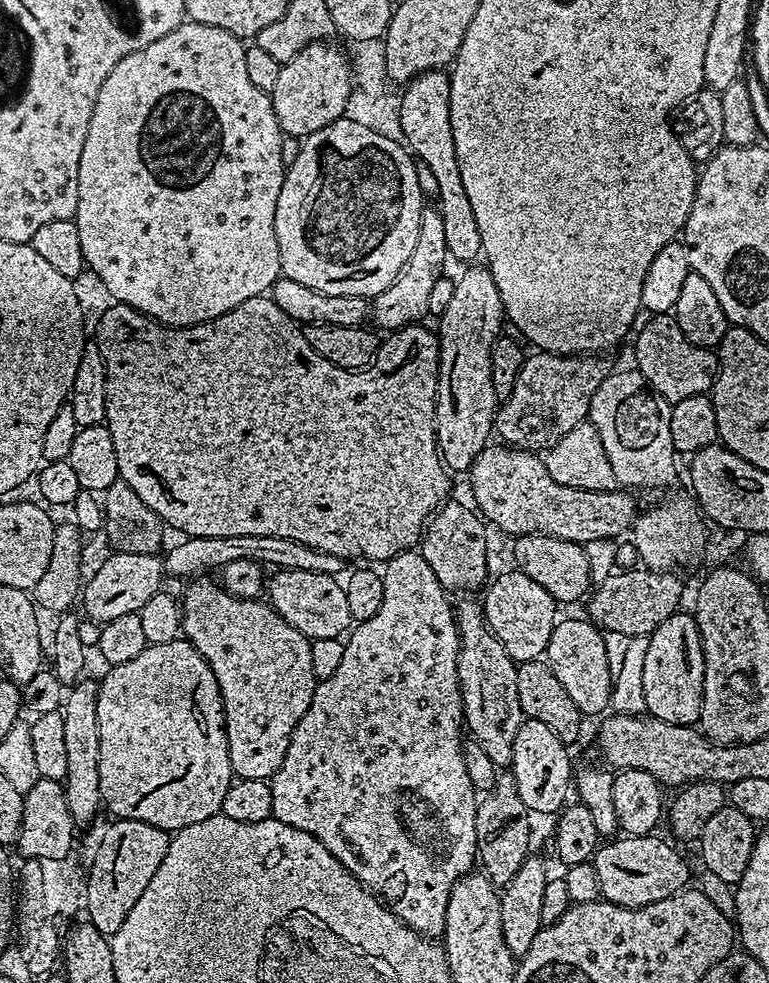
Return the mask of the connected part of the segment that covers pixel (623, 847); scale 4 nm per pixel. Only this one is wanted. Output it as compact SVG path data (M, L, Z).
M660 834L621 835L611 842L601 843L590 862L598 876L601 897L623 908L641 908L662 902L662 898L670 898L676 892L685 891L687 884L684 883L694 876L687 862Z

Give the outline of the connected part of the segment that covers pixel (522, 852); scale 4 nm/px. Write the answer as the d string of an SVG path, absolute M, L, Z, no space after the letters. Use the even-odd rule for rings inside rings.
M501 771L493 788L483 793L482 799L476 805L476 854L479 867L491 884L497 886L508 884L510 878L518 874L518 866L522 866L522 862L530 855L528 843L532 840L532 824L528 819L530 813L526 802L522 802L522 794L518 794L518 782L512 777L511 771Z

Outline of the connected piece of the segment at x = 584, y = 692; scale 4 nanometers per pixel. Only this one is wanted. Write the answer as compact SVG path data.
M587 618L561 619L550 634L546 663L551 668L554 678L562 682L566 694L570 694L574 706L578 706L581 717L584 718L596 716L599 712L607 713L610 708L613 679L610 676L603 636L603 631Z

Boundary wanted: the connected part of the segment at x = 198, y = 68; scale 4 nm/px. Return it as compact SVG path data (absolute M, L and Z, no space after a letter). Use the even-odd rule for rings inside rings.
M195 22L178 25L170 30L170 34L150 42L150 46L126 54L126 58L110 70L110 78L106 78L102 90L98 90L90 130L86 130L86 146L82 146L82 158L78 162L78 210L74 219L87 271L100 279L101 286L113 296L111 299L115 303L130 306L170 328L189 328L192 324L218 318L250 298L265 295L282 276L278 238L274 234L274 210L278 206L278 194L286 171L282 162L284 133L278 126L271 95L258 90L246 74L245 47L241 37L218 26Z

